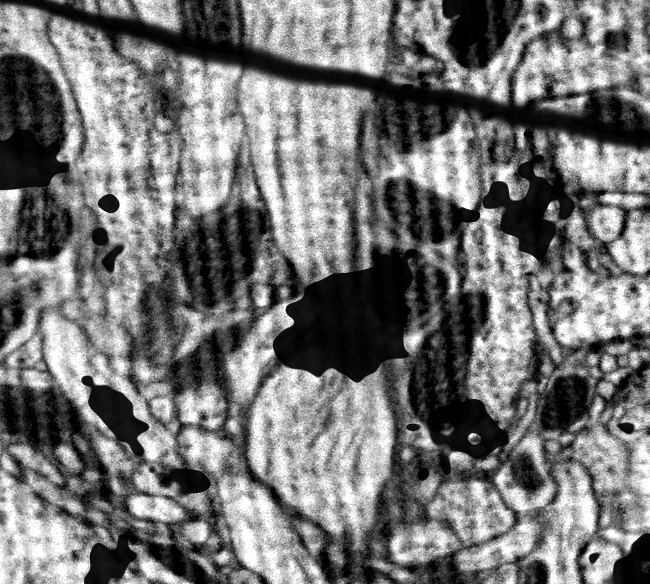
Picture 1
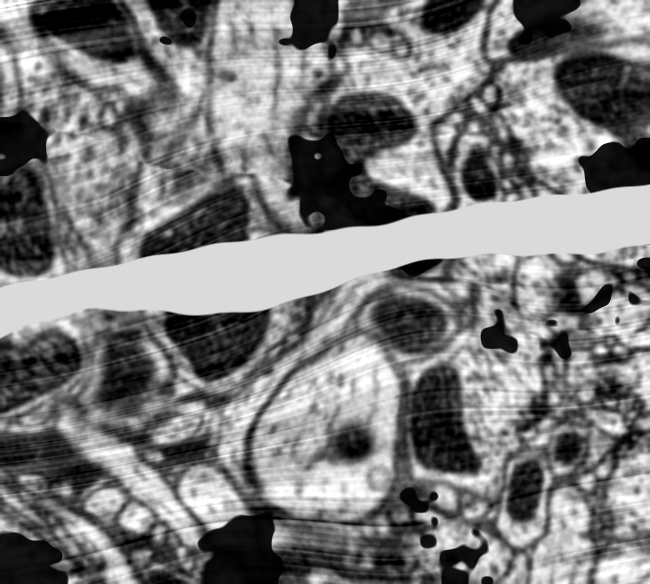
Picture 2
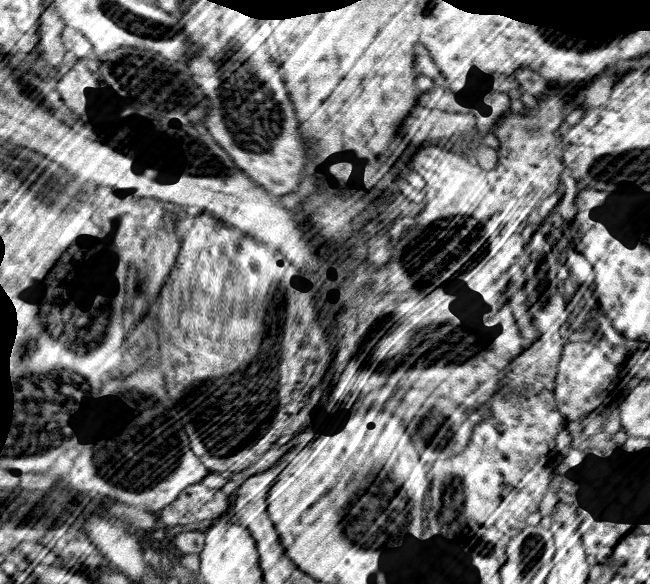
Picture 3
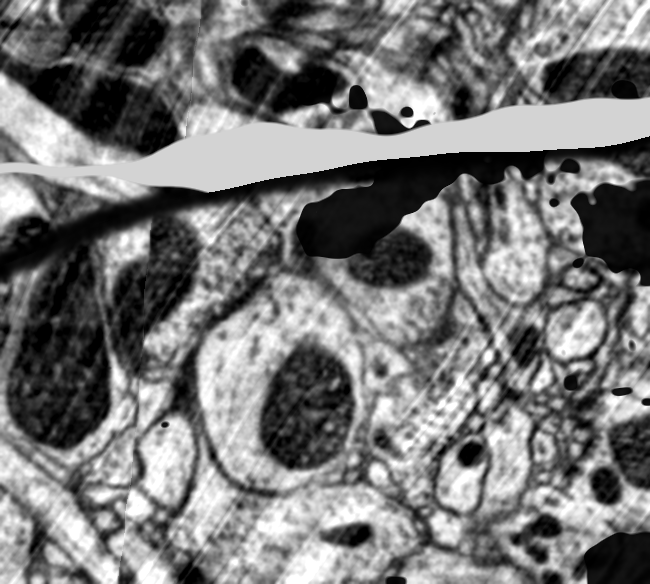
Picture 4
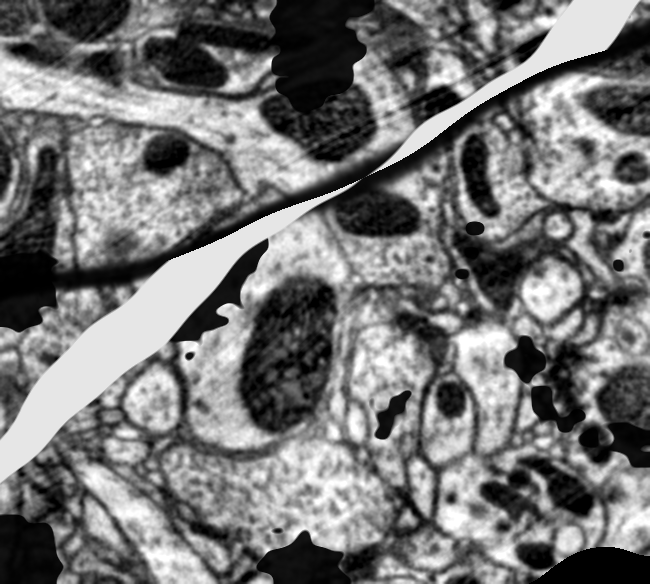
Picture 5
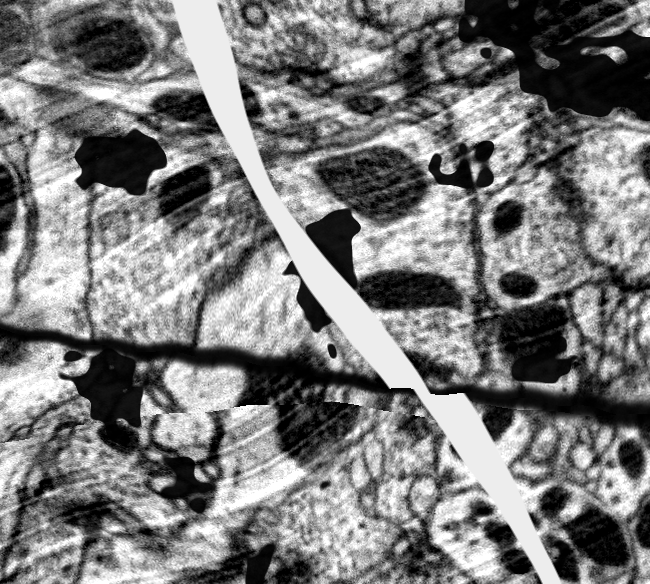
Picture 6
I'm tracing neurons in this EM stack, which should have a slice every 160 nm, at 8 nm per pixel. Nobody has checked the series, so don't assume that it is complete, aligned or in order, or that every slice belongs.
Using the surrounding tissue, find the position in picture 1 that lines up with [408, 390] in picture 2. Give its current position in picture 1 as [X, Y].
[411, 365]

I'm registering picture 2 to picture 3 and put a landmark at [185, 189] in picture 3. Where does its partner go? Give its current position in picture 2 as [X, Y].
[110, 79]

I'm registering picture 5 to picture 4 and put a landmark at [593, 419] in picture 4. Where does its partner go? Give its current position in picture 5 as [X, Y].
[587, 380]

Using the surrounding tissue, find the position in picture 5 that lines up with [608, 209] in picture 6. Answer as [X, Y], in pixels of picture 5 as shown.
[574, 153]

